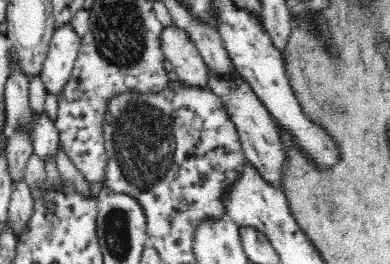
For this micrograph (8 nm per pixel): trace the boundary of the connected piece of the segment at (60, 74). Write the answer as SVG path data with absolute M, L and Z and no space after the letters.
M69 25L55 29L41 75L49 95L61 96L72 77L79 50L77 33Z

